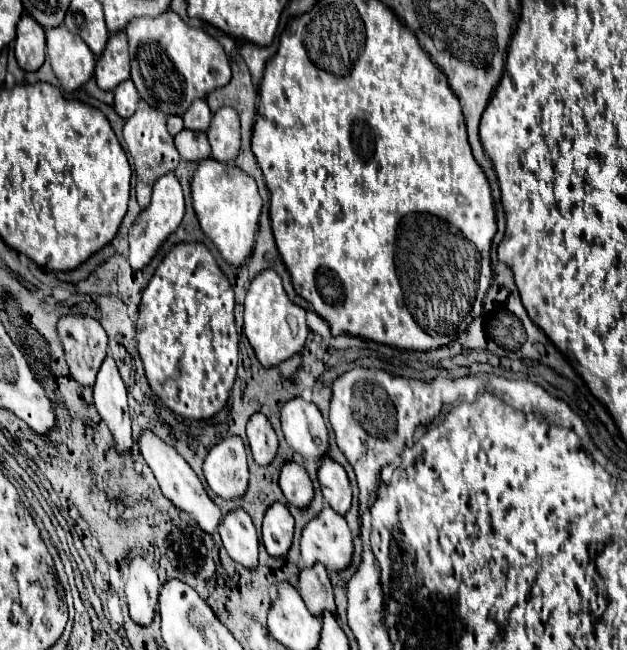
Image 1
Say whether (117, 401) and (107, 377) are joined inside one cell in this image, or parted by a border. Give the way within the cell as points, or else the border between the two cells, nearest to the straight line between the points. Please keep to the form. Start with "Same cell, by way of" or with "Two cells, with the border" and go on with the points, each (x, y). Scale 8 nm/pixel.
Same cell, by way of (108, 390)

